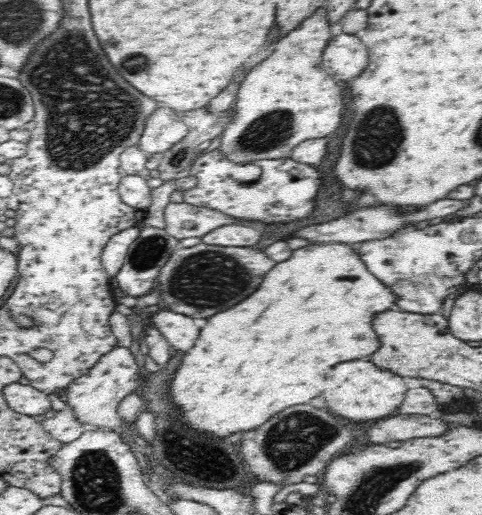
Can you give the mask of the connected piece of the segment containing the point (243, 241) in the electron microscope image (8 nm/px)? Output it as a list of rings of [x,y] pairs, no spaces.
[[[223,225],[201,237],[207,245],[255,246],[261,240],[261,232],[251,226]]]

